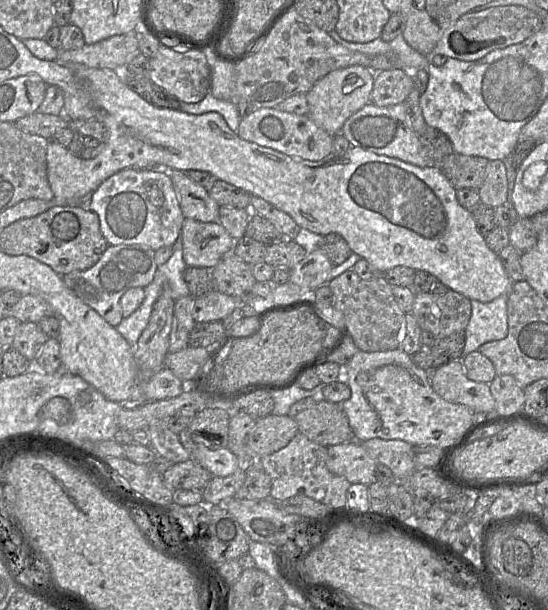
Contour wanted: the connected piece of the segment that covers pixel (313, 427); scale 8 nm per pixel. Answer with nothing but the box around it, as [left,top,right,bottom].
[294,400,354,447]

